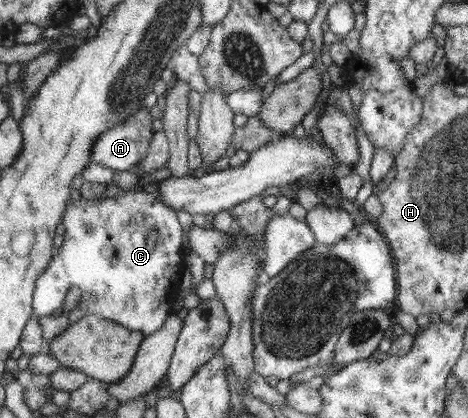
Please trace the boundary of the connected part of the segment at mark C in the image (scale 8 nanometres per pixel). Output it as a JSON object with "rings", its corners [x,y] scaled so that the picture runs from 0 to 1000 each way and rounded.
{"rings":[[[274,455],[256,457],[256,467],[248,467],[248,471],[231,471],[214,474],[203,481],[184,481],[184,476],[167,476],[165,481],[156,481],[152,474],[143,483],[141,507],[132,517],[132,533],[141,543],[141,555],[137,557],[137,577],[132,584],[132,598],[120,612],[111,612],[111,624],[103,632],[103,639],[90,658],[81,663],[77,670],[77,682],[71,701],[71,746],[64,756],[64,763],[58,768],[53,778],[53,787],[49,789],[43,830],[49,835],[51,847],[81,847],[90,844],[96,835],[96,816],[92,811],[90,782],[85,780],[85,758],[103,758],[107,751],[115,751],[120,739],[128,739],[128,734],[137,732],[141,720],[141,706],[145,701],[145,691],[154,687],[154,682],[162,684],[173,696],[173,718],[165,725],[165,732],[171,734],[171,744],[179,749],[179,754],[207,754],[214,758],[222,758],[222,763],[239,766],[271,787],[282,792],[301,794],[308,804],[323,801],[331,797],[338,787],[346,785],[350,766],[359,761],[361,746],[368,737],[368,725],[376,720],[376,703],[380,703],[385,691],[385,675],[391,660],[393,648],[397,648],[397,622],[400,615],[397,598],[389,589],[389,543],[385,541],[385,531],[380,531],[378,510],[368,498],[359,498],[355,488],[346,481],[340,481],[335,471],[329,467],[308,462],[308,457],[286,457]]]}

